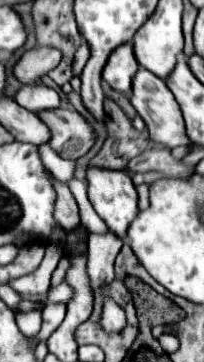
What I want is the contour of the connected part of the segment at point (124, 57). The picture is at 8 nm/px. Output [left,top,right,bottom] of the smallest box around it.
[102,43,140,91]

